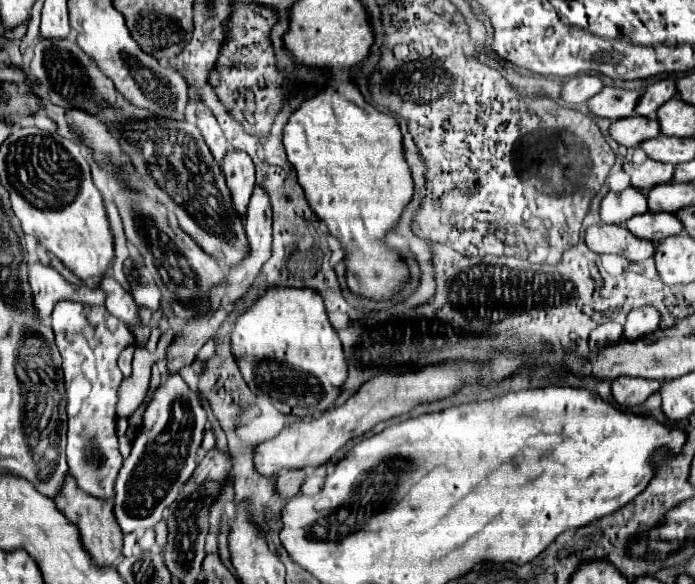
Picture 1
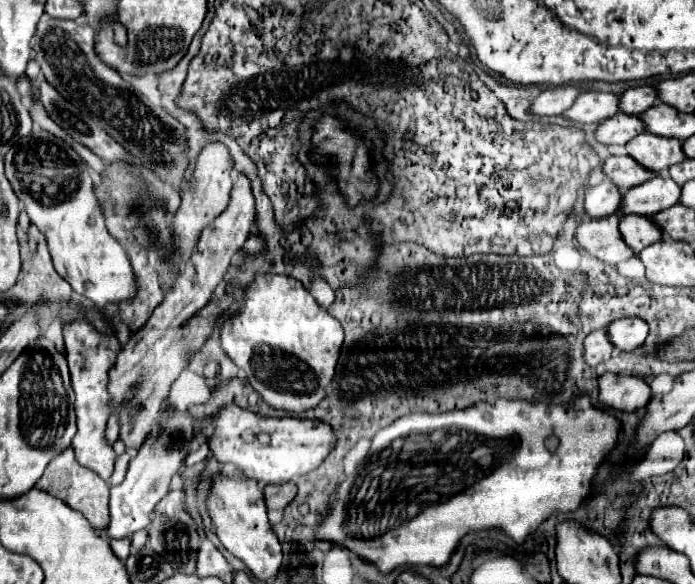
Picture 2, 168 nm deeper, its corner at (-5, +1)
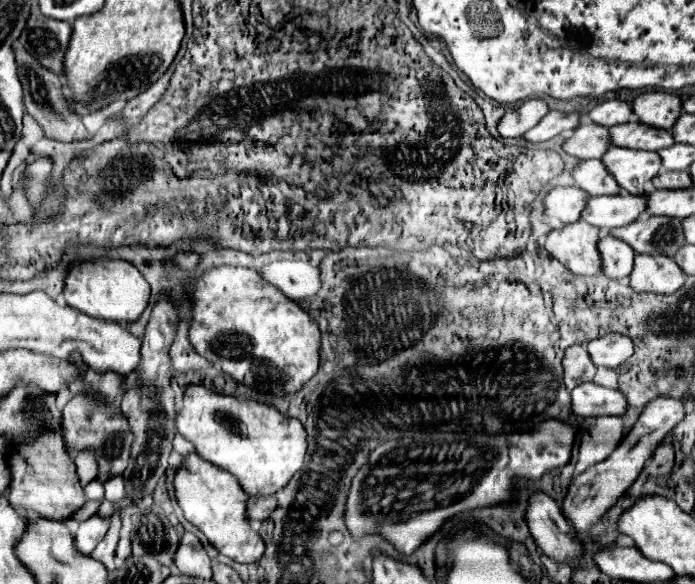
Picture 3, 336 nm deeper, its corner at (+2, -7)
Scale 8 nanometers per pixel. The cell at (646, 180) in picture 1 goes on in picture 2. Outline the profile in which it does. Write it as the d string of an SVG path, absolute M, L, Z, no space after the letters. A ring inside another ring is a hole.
M609 156L603 164L603 172L619 186L619 190L629 190L633 186L639 186L653 176L655 172L639 166L631 156Z

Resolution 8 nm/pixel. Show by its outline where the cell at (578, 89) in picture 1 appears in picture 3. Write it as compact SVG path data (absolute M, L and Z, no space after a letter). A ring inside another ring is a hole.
M526 100L518 108L508 108L496 130L502 138L520 138L528 128L536 126L546 112L548 106L544 100Z

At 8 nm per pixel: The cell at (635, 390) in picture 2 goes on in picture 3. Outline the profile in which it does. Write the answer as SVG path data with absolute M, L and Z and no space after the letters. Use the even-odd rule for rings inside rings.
M594 382L576 386L570 396L576 416L622 416L626 412L626 398L622 392L602 388Z

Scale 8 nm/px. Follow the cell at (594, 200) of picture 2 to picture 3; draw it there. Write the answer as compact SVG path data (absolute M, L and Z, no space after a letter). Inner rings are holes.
M556 186L544 198L544 214L558 218L562 222L576 222L580 220L580 212L584 210L588 196L580 192L576 186Z

